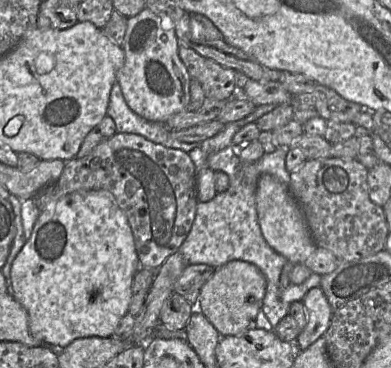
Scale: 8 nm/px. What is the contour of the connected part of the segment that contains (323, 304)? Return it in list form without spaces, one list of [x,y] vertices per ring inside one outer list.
[[[321,287],[311,288],[302,301],[308,311],[308,322],[303,330],[301,330],[295,341],[295,344],[299,350],[305,350],[326,333],[334,314]]]

